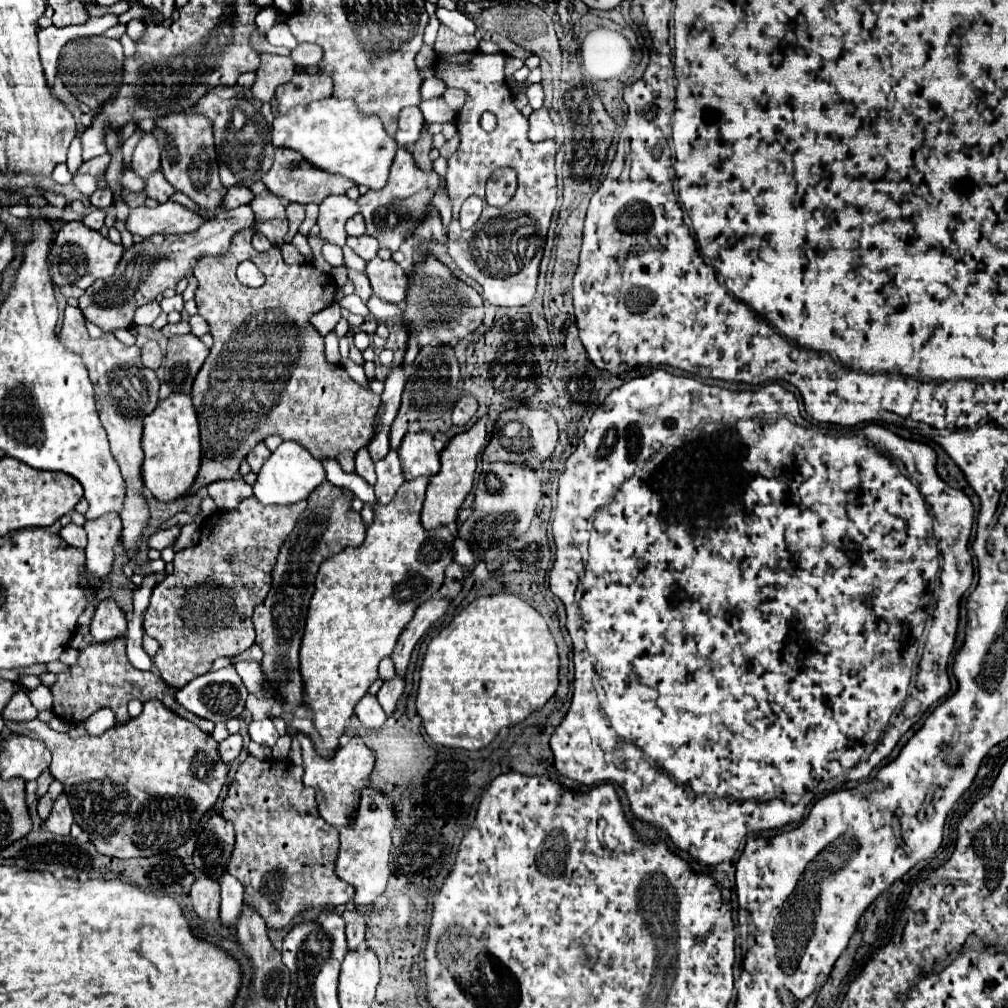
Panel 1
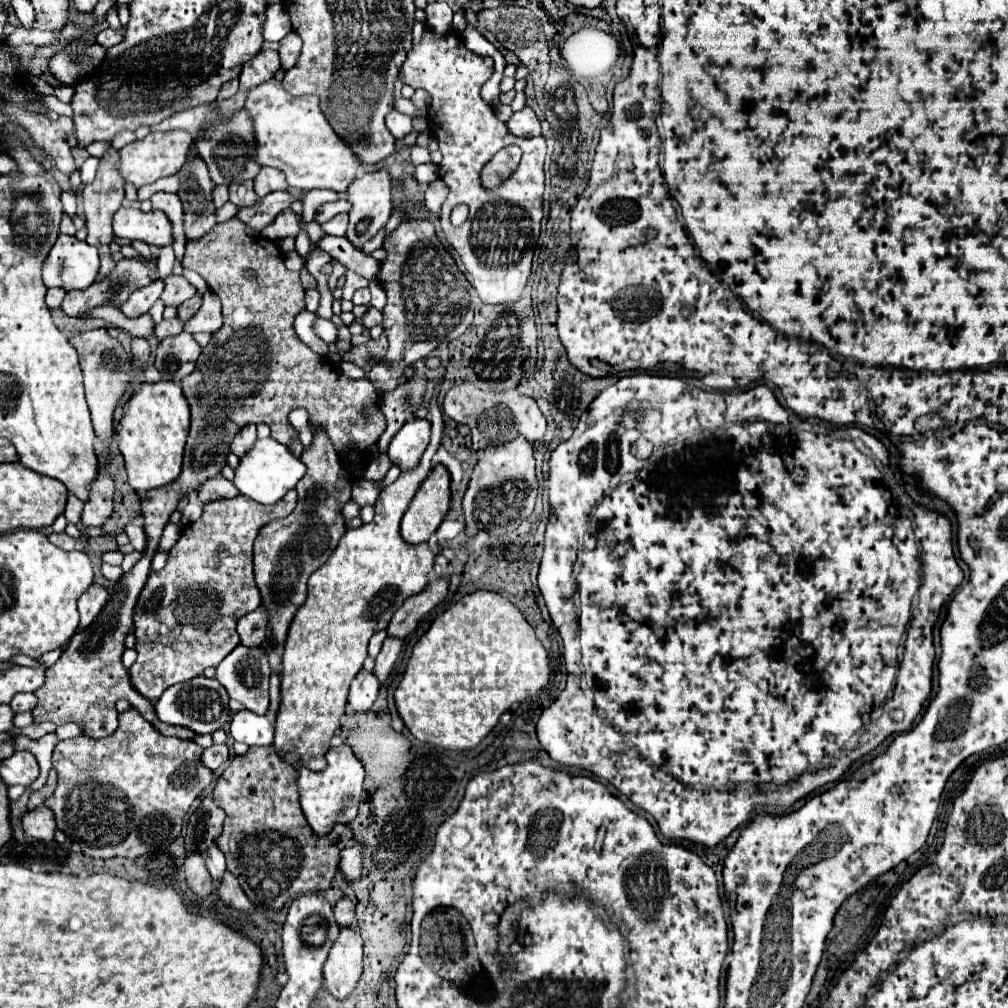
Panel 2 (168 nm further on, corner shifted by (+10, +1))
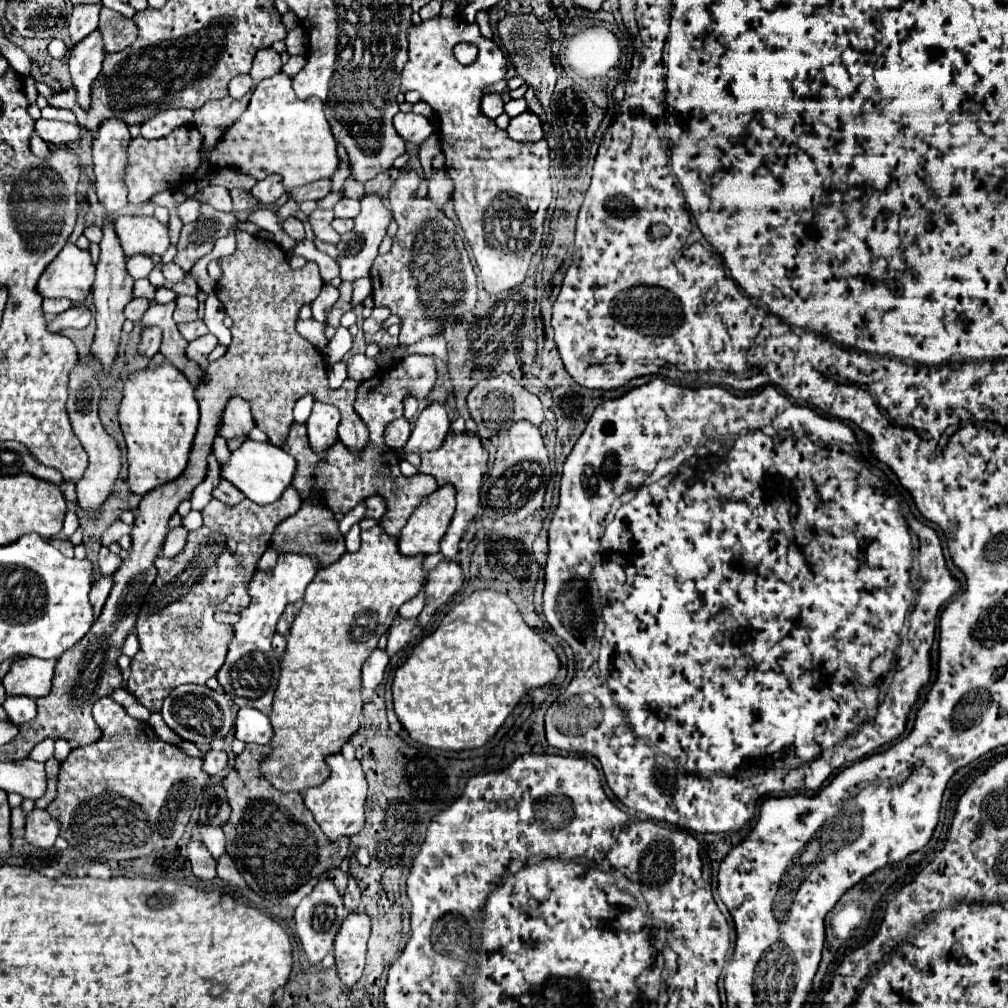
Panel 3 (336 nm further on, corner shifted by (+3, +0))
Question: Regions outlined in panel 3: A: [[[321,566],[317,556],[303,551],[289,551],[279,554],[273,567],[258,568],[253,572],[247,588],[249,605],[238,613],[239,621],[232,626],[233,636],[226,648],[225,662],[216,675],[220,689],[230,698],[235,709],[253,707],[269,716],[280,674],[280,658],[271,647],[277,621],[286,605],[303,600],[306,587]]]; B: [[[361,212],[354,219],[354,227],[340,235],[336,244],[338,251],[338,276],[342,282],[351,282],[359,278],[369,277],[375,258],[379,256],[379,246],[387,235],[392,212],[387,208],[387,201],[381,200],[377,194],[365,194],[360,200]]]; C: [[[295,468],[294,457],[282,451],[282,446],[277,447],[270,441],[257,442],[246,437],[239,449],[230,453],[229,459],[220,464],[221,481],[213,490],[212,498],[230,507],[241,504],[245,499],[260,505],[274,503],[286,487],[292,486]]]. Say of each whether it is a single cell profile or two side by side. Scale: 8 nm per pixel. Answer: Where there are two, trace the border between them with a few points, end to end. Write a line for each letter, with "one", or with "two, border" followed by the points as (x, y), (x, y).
A: one
B: one
C: two, border (221, 480), (224, 479), (230, 482), (246, 498)

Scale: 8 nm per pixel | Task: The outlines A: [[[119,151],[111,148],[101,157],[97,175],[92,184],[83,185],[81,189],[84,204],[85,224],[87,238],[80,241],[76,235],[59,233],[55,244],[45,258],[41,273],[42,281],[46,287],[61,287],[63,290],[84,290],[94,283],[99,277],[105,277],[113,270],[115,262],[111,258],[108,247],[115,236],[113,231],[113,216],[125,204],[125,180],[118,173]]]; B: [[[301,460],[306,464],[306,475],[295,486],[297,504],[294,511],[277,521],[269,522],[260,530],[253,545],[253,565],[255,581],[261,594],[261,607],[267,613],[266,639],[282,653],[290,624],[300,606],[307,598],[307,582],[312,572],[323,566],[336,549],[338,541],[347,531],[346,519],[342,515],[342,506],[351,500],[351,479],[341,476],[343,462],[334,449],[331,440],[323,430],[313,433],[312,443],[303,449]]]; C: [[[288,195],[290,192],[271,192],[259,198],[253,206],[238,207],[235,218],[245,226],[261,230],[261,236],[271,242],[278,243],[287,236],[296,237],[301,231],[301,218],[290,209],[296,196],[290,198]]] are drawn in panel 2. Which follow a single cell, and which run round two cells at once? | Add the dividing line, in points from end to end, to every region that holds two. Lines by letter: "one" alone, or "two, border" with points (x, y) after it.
A: two, border (85, 241), (97, 250), (99, 276)
B: one
C: two, border (289, 208), (283, 209), (262, 230)

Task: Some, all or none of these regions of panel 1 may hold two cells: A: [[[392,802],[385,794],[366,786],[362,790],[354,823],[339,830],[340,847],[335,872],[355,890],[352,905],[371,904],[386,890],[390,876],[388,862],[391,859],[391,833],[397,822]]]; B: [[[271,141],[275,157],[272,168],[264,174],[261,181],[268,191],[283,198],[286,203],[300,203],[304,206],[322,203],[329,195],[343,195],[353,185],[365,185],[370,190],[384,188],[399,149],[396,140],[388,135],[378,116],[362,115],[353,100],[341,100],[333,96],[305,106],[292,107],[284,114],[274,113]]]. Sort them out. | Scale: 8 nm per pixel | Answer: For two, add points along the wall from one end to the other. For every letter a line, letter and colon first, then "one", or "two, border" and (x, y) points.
A: one
B: two, border (275, 148), (291, 148), (313, 166), (329, 174), (340, 174), (353, 184)

